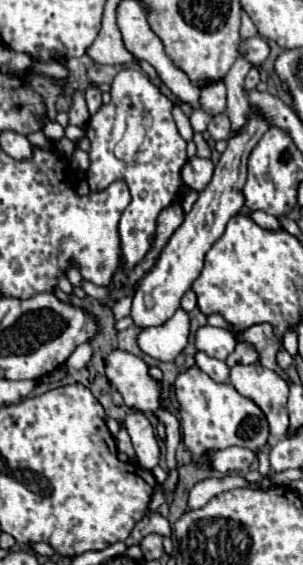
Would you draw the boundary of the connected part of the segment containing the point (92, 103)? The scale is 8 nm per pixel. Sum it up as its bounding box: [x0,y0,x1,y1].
[84,87,102,113]

